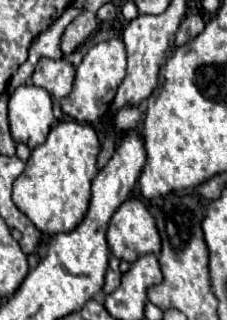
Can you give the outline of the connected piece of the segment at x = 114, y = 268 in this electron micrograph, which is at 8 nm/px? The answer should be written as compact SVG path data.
M112 256L110 258L110 264L108 264L108 270L106 270L106 276L104 276L104 294L112 292L112 288L118 288L120 286L122 274L118 270L118 264L120 264L120 260Z

